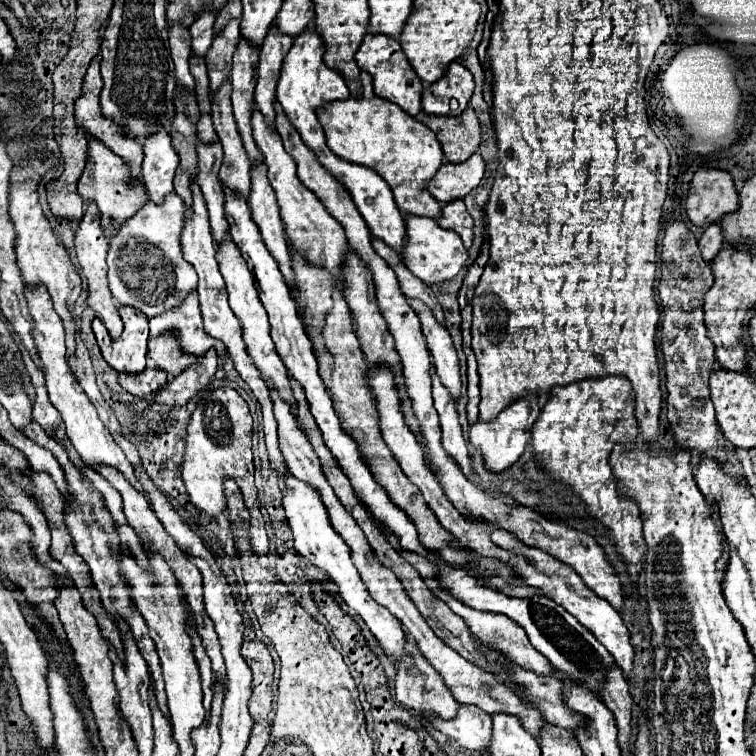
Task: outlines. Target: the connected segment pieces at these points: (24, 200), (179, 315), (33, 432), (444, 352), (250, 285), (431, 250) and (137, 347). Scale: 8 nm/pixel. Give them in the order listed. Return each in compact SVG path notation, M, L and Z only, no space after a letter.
M52 154L46 156L44 162L30 158L26 166L14 166L12 174L10 174L10 216L14 220L18 238L16 238L16 256L18 256L18 266L22 270L24 282L26 284L42 284L46 286L46 290L50 292L54 310L58 312L58 316L64 322L64 330L66 330L66 358L74 356L76 352L76 336L80 332L80 316L74 312L76 308L76 300L82 292L80 286L80 276L74 268L74 264L68 258L68 252L64 250L64 246L60 244L58 236L54 234L52 226L48 224L46 216L42 214L42 208L38 204L38 194L36 194L36 184L42 180L42 176L56 166L56 158Z
M192 292L180 308L168 310L150 320L150 336L162 336L162 332L174 332L180 348L198 360L210 350L212 336L206 336L202 328L202 312L198 308L198 294Z
M32 422L24 434L34 440L36 444L40 444L42 448L48 448L56 458L58 462L62 464L64 472L66 472L66 480L68 480L68 490L70 494L76 498L76 506L74 508L68 508L66 512L66 526L72 534L72 540L74 540L74 546L78 550L78 554L88 562L90 566L90 574L92 574L92 580L94 580L94 586L100 590L100 598L102 598L102 604L106 608L106 612L110 614L112 620L116 620L118 616L124 618L128 624L130 624L130 630L134 634L134 640L144 656L144 660L148 662L150 666L150 672L152 672L152 678L154 678L154 692L156 692L156 698L158 698L158 704L162 708L162 712L166 714L168 708L166 708L166 692L164 692L164 680L162 680L162 666L160 666L160 660L158 660L158 652L154 648L154 642L150 640L150 630L146 628L146 620L142 620L142 614L138 614L138 608L134 608L134 602L130 600L130 586L126 586L126 580L122 578L122 572L120 572L120 538L118 538L118 530L116 530L116 524L110 516L110 512L104 508L104 502L102 502L102 494L88 482L80 476L80 470L68 460L66 456L66 450L62 448L62 444L58 444L56 440L52 440L50 436L46 436L46 432L42 432L42 426Z
M408 298L408 302L420 318L422 332L426 336L428 350L432 354L432 362L438 372L438 378L442 380L444 388L452 394L454 402L458 402L460 390L462 390L462 380L460 380L460 362L458 362L456 350L452 346L452 338L450 338L448 330L436 322L436 318L428 310L428 306L424 306L418 300L410 300L410 298Z
M226 238L224 244L218 246L218 264L220 264L220 272L226 280L226 290L228 290L228 298L230 298L230 308L232 312L240 318L242 322L242 328L244 328L244 342L246 342L246 348L248 348L248 354L250 358L254 360L256 368L260 370L262 378L266 380L266 384L270 388L274 388L282 400L286 400L286 404L292 406L292 412L296 416L298 412L298 404L294 404L294 396L292 396L292 388L290 388L290 380L288 380L288 374L286 374L286 368L280 360L280 356L276 354L274 350L274 342L270 338L270 322L268 322L268 316L266 316L266 308L262 308L262 302L260 302L260 296L258 296L258 290L254 286L254 276L250 276L250 270L246 268L246 262L242 258L242 254L238 252L236 244Z
M406 216L406 230L408 230L408 244L404 252L406 266L414 276L422 278L426 284L452 280L466 266L468 250L464 248L462 238L456 232L440 228L434 218Z
M130 306L120 308L124 332L118 340L108 336L102 320L92 322L98 346L104 360L116 370L126 374L138 374L146 370L146 340L148 340L148 318Z

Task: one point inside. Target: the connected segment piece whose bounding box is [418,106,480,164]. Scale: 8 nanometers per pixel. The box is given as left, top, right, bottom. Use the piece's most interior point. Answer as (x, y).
(459, 136)

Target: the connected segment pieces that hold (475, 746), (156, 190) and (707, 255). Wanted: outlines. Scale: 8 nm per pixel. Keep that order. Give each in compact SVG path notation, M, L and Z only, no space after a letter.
M460 706L460 712L454 720L442 720L434 716L426 716L434 728L442 734L454 738L462 748L486 754L486 744L490 742L492 732L492 716L482 712L476 706Z
M164 128L144 142L142 180L150 194L150 200L162 204L164 196L174 192L174 176L178 170L178 154Z
M718 222L706 226L706 230L704 230L702 238L698 240L698 244L700 244L700 250L702 250L702 258L706 262L710 262L718 254L718 250L722 250L724 236L722 236L722 228L718 226Z

